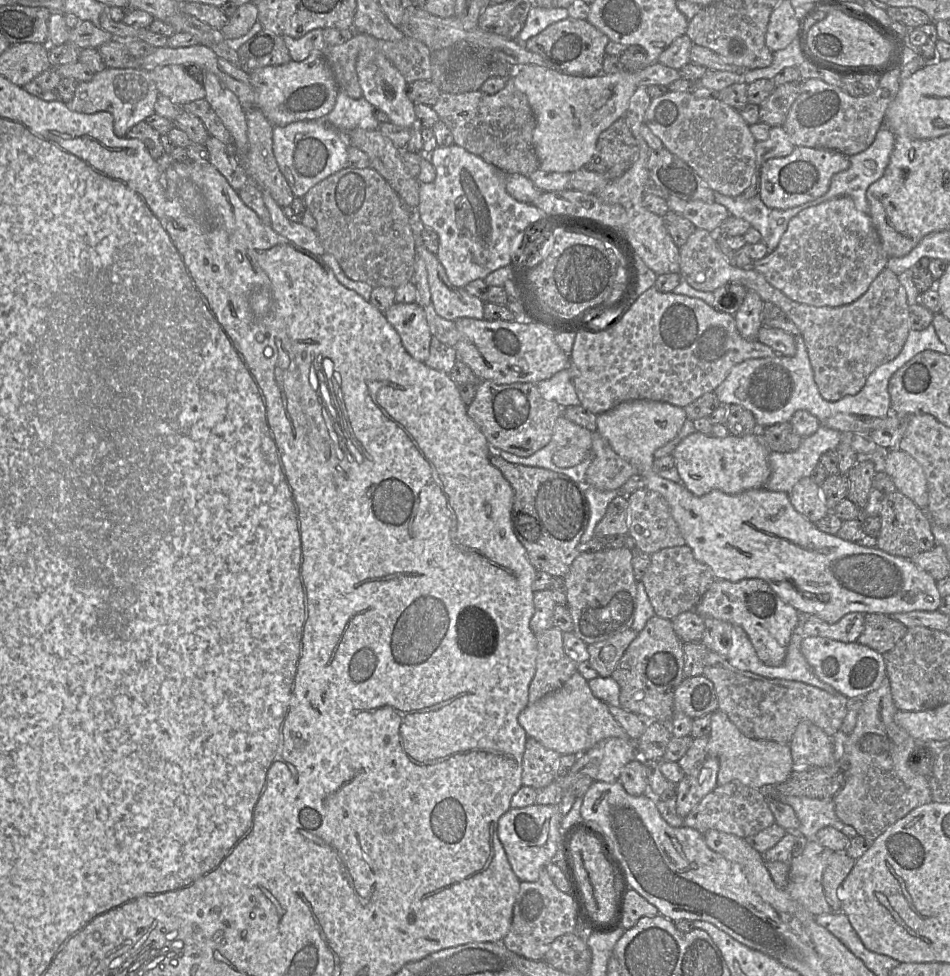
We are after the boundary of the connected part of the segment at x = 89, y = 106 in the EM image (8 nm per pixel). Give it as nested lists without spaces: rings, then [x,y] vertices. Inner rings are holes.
[[[108,68],[96,72],[87,82],[80,82],[74,97],[67,103],[75,112],[95,114],[106,111],[114,118],[114,133],[117,137],[125,137],[136,124],[155,113],[155,103],[159,96],[156,84],[150,71],[134,68]]]

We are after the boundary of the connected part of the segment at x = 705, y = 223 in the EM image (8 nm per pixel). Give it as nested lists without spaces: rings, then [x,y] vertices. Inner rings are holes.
[[[649,181],[644,189],[644,196],[649,194],[664,198],[670,211],[682,215],[697,229],[703,229],[710,233],[715,234],[723,221],[730,216],[728,209],[721,204],[706,203],[700,200],[685,201],[668,195],[652,181]]]

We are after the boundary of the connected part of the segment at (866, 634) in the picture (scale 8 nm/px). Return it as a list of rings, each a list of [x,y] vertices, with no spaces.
[[[871,613],[864,614],[864,630],[857,642],[880,654],[885,654],[902,639],[908,628],[892,616]]]

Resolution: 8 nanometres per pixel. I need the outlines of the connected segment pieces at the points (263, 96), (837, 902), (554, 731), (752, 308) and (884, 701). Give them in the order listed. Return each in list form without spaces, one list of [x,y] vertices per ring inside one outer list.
[[[313,52],[301,62],[289,61],[249,73],[255,93],[255,107],[273,126],[286,126],[298,121],[324,121],[336,103],[339,92],[335,78],[322,52]]]
[[[833,852],[823,874],[824,894],[832,912],[842,911],[842,901],[838,896],[838,888],[854,867],[855,859],[846,852]]]
[[[578,671],[561,688],[523,709],[518,716],[518,723],[528,737],[560,755],[580,755],[605,739],[628,738],[609,712],[608,705],[593,695],[588,681]]]
[[[748,290],[739,310],[734,314],[737,330],[745,339],[757,339],[762,327],[763,303],[758,293]]]
[[[887,676],[876,690],[860,699],[860,704],[856,725],[843,746],[845,782],[832,801],[842,824],[852,826],[858,835],[874,841],[910,811],[933,799],[928,777],[913,772],[908,765],[917,742],[894,720],[898,709]]]

